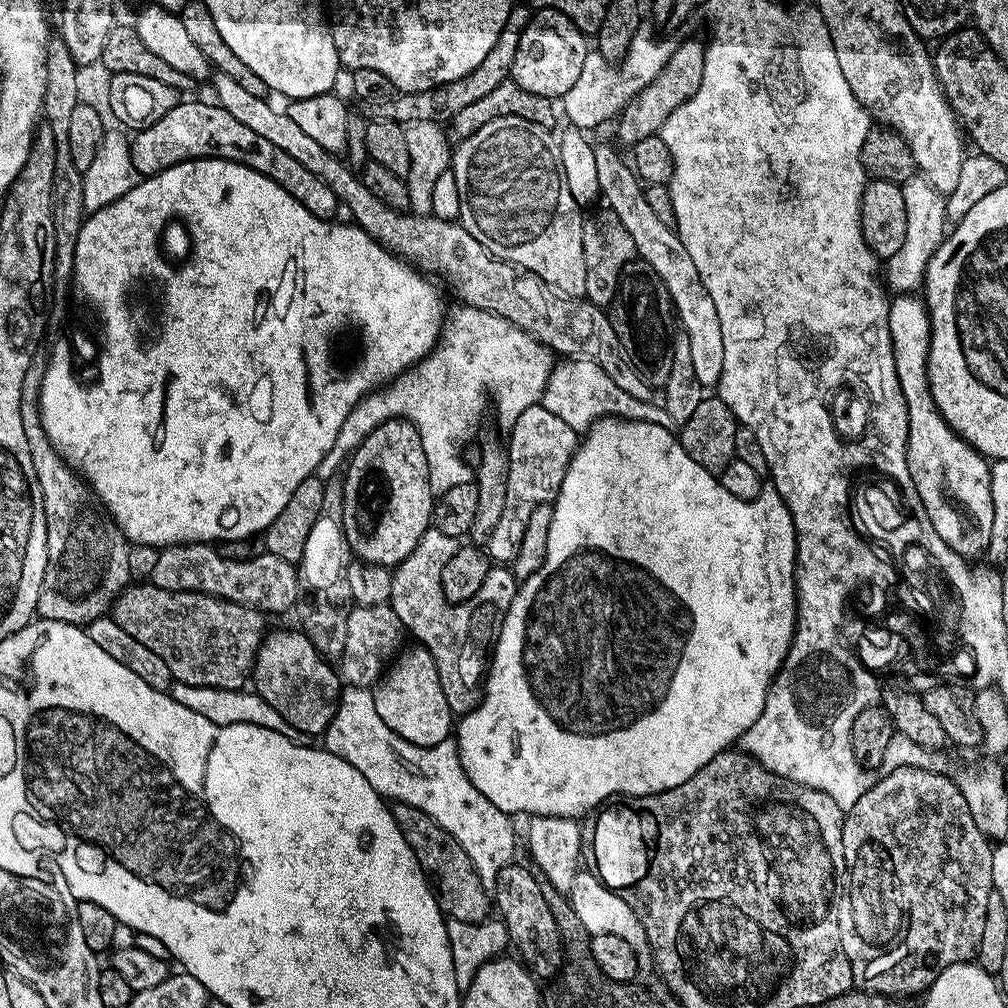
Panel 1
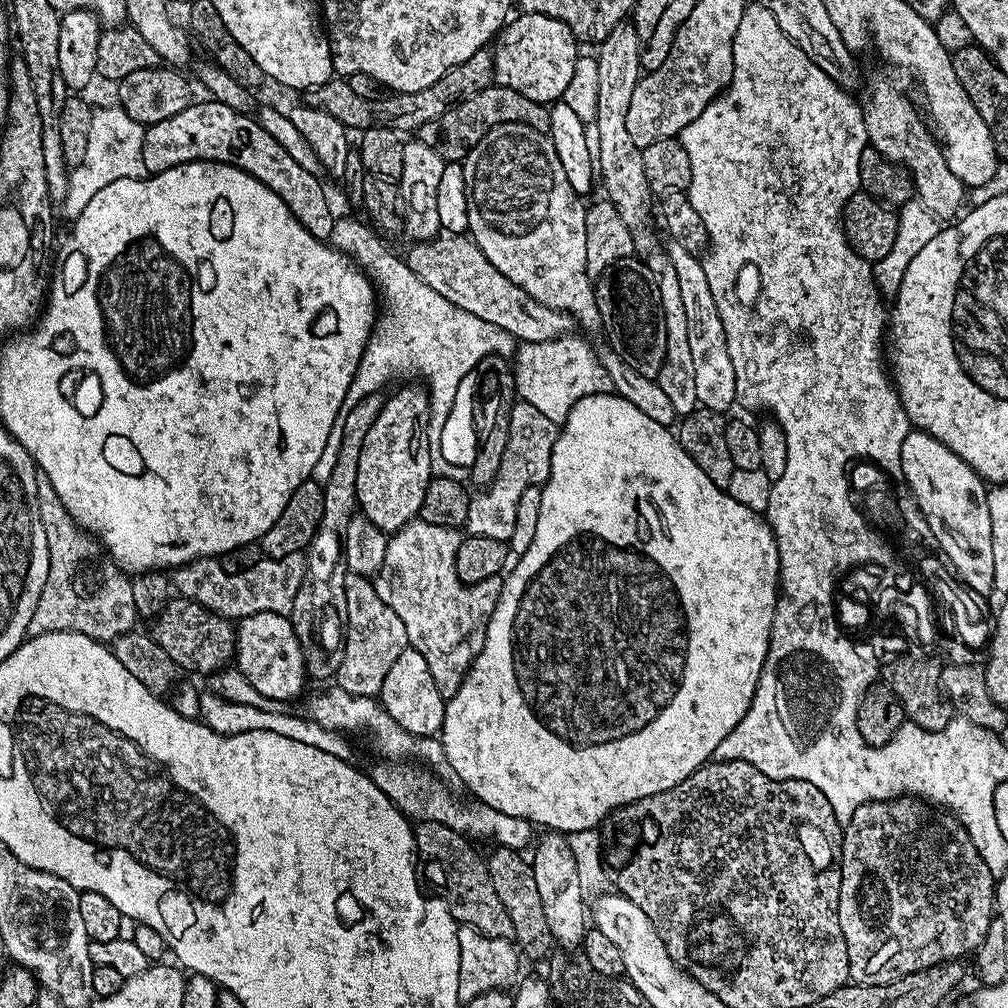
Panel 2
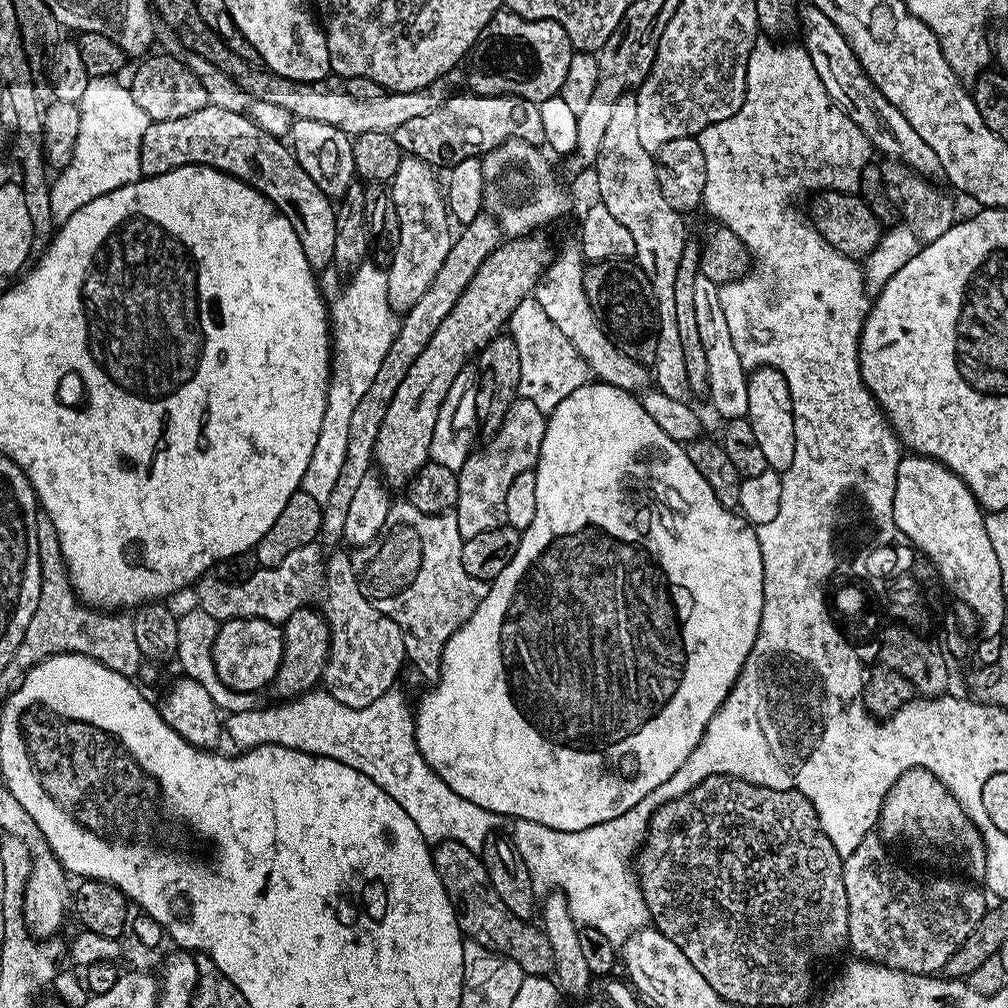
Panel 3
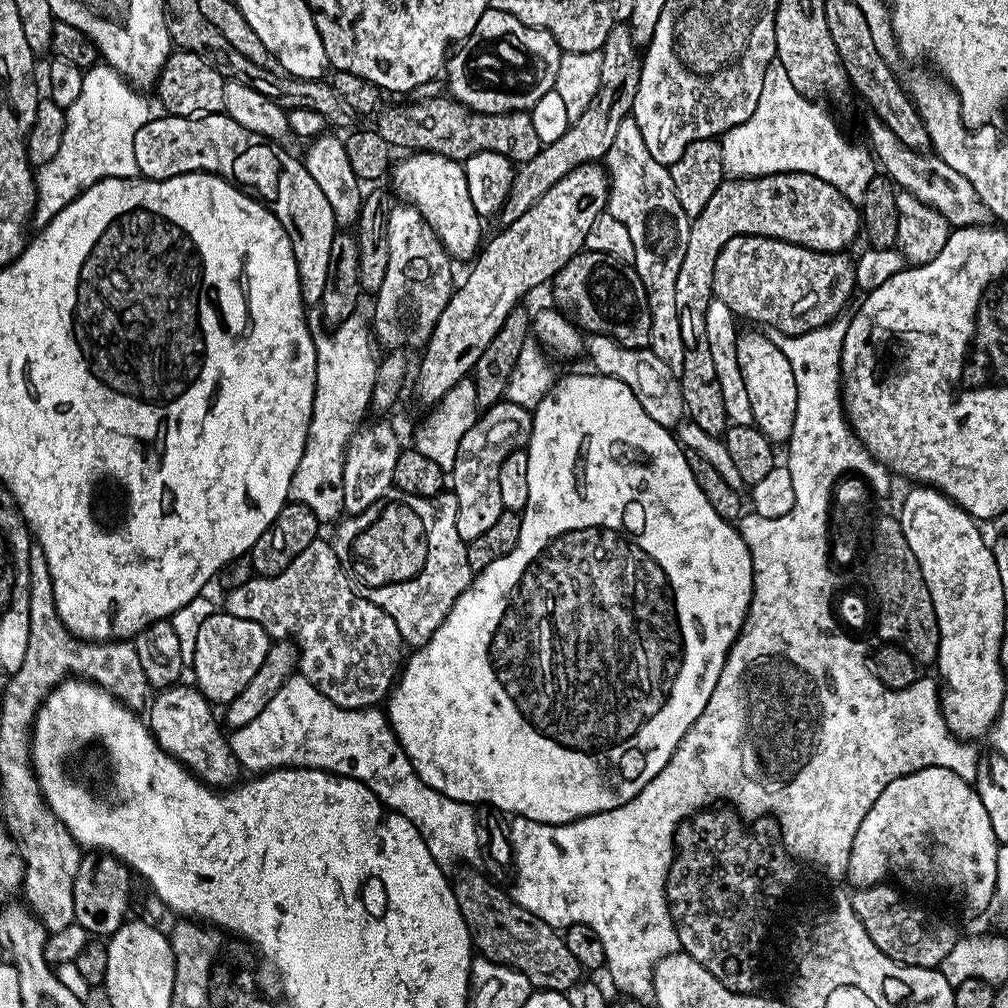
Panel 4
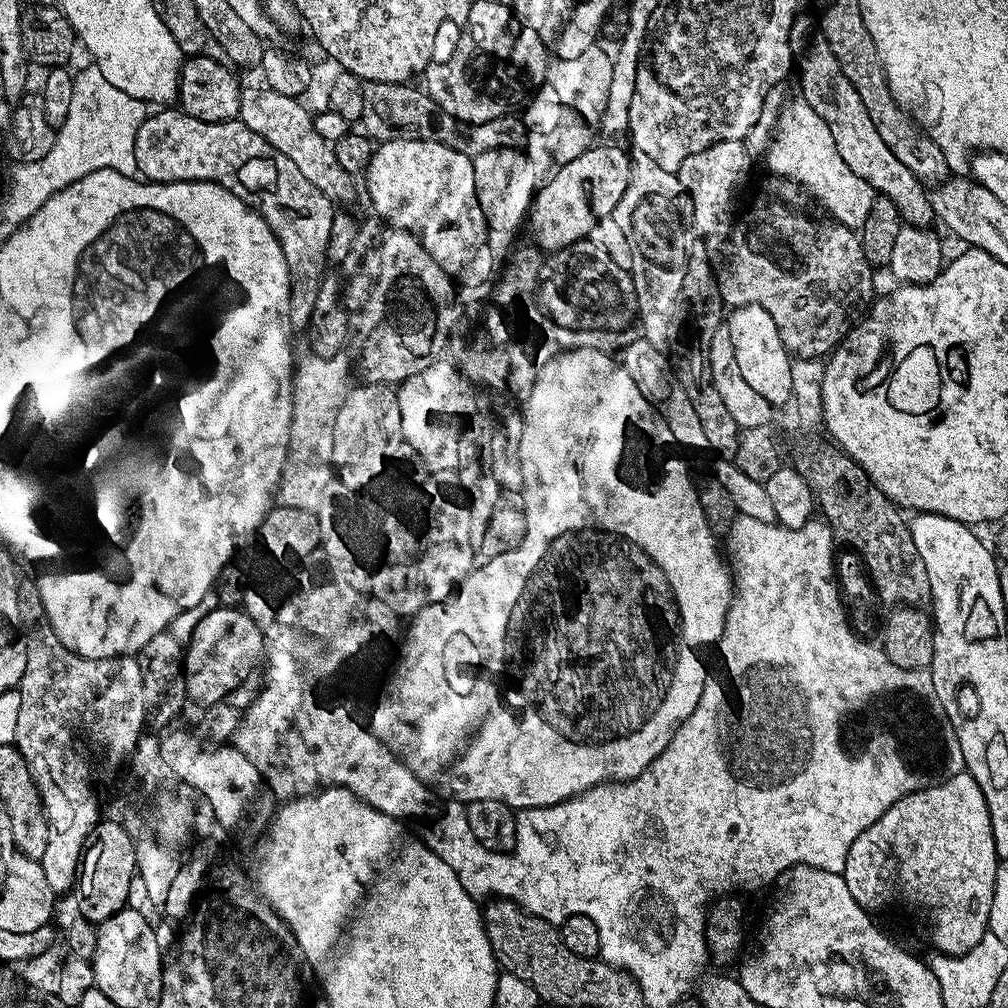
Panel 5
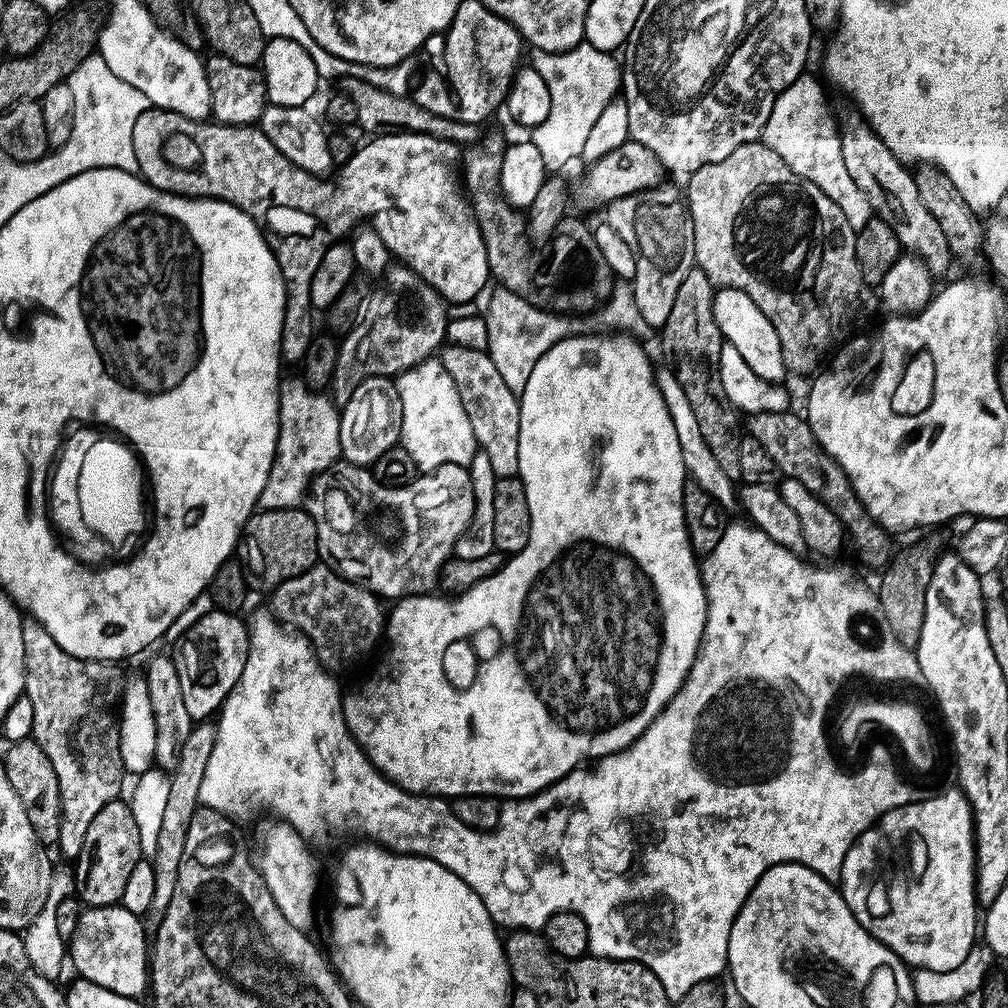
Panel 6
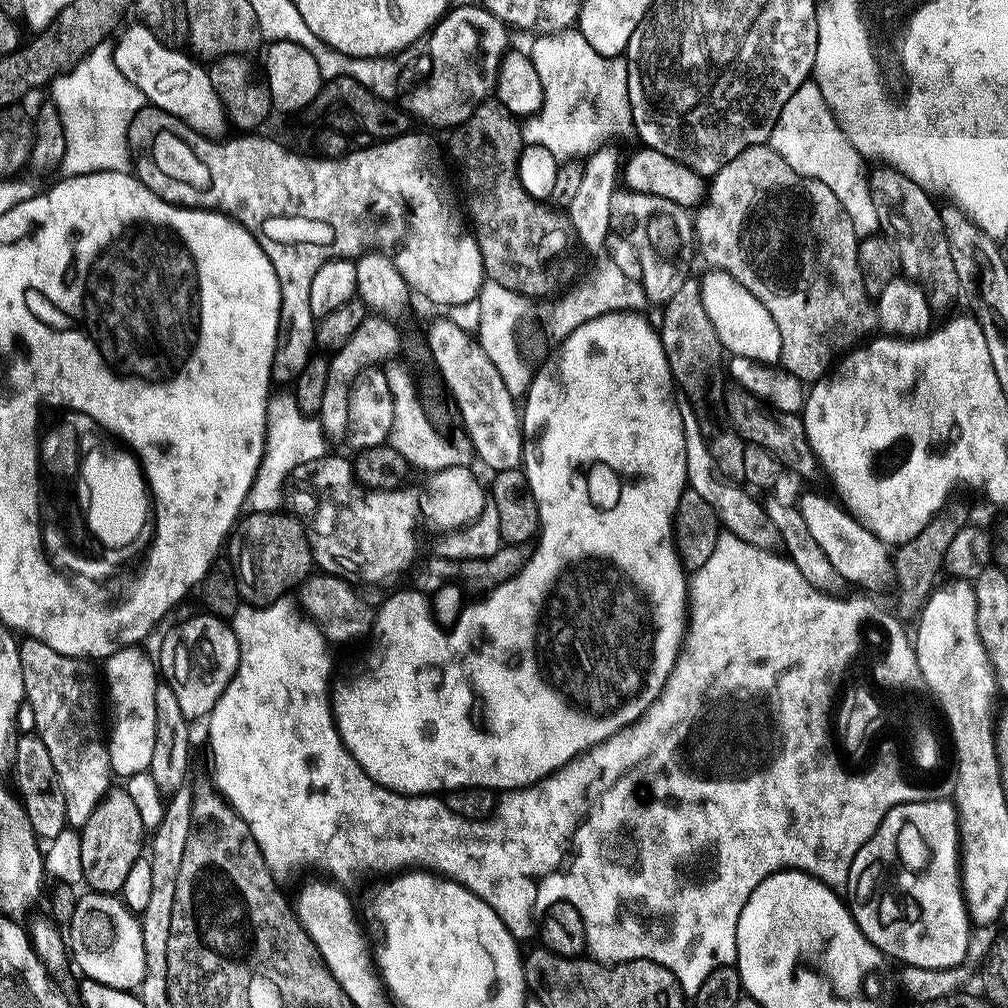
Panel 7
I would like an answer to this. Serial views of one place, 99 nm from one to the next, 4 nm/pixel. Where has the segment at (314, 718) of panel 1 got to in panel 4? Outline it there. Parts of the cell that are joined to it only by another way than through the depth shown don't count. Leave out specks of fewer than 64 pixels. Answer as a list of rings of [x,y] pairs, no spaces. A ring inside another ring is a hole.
[[[216,610],[199,627],[198,640],[194,645],[193,662],[190,665],[190,676],[192,672],[193,678],[196,679],[194,687],[212,706],[218,706],[218,704],[226,706],[234,698],[238,698],[238,694],[246,690],[250,678],[258,674],[258,666],[266,662],[269,647],[270,637],[266,634],[266,630],[262,630],[262,626],[258,626],[258,622],[250,622],[246,618],[234,618],[234,614],[230,614],[227,610]]]

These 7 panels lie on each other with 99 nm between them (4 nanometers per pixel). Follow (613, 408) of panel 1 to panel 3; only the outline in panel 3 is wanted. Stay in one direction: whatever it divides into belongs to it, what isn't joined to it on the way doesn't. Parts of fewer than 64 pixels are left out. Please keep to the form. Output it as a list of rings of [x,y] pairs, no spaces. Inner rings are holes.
[[[534,296],[523,299],[513,312],[518,322],[517,339],[524,342],[521,347],[521,372],[518,396],[532,401],[538,410],[550,413],[557,408],[563,398],[572,394],[578,387],[589,383],[592,375],[589,364],[570,343],[570,338],[547,317],[546,310]],[[524,340],[530,340],[527,343]]]

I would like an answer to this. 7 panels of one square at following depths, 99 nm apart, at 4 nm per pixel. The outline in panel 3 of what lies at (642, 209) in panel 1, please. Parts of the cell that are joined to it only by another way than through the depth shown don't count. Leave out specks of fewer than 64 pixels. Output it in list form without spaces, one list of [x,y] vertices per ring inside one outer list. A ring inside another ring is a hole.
[[[701,275],[694,282],[694,322],[698,325],[698,338],[702,338],[702,351],[706,354],[706,400],[712,403],[718,415],[724,416],[725,421],[745,419],[748,415],[749,373],[742,366],[742,358],[738,358],[738,350],[734,350],[734,341],[730,338],[730,329],[722,311],[719,287]]]

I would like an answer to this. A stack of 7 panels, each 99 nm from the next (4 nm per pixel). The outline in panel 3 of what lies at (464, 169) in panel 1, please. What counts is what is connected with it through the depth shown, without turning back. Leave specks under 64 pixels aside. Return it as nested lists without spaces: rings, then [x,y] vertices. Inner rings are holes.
[[[507,140],[494,150],[485,152],[480,164],[484,179],[483,211],[500,225],[508,238],[519,238],[532,233],[543,224],[556,220],[568,212],[568,196],[552,173],[552,164],[539,148],[525,140]],[[579,247],[564,248],[561,252],[559,249],[558,255],[536,284],[534,297],[542,304],[543,310],[546,310],[547,317],[554,322],[554,325],[570,338],[571,345],[589,364],[591,375],[597,381],[610,386],[618,386],[633,394],[643,393],[650,384],[649,365],[639,364],[634,358],[622,354],[622,350],[618,350],[615,342],[608,337],[604,325],[601,324],[596,317],[595,310],[590,306],[590,298],[586,298],[585,267],[586,261]]]

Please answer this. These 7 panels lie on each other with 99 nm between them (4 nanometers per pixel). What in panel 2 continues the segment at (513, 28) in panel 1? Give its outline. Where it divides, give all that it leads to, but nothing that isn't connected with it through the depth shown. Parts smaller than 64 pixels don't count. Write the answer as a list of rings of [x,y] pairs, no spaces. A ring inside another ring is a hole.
[[[482,47],[474,54],[470,54],[466,62],[442,74],[442,78],[438,78],[434,86],[426,86],[426,90],[392,92],[385,94],[382,98],[361,98],[354,90],[350,90],[347,79],[333,78],[311,89],[307,93],[307,103],[313,108],[326,110],[326,114],[338,118],[338,122],[342,122],[349,130],[389,128],[401,134],[412,134],[426,122],[438,118],[438,114],[446,114],[446,110],[450,110],[460,101],[468,100],[474,94],[491,88],[493,83],[492,53],[487,47]]]

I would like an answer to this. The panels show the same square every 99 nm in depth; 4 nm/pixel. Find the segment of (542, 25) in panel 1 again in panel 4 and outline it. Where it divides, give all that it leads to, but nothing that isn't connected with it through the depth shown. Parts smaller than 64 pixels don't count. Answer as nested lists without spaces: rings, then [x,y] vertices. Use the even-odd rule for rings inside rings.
[[[489,6],[482,18],[478,18],[478,26],[474,26],[470,35],[451,53],[446,64],[446,88],[451,99],[487,116],[507,112],[528,112],[536,105],[538,98],[542,98],[542,94],[555,89],[561,55],[558,42],[546,30],[526,26],[518,18],[514,18],[514,14],[506,14]]]

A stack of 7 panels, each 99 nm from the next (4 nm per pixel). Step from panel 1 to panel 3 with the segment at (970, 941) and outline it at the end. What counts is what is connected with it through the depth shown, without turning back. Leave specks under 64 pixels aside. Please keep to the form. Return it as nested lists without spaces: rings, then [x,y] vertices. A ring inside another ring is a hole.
[[[869,834],[858,842],[854,854],[843,857],[844,885],[848,903],[848,944],[857,957],[874,964],[885,964],[899,972],[926,976],[939,973],[946,962],[970,938],[970,930],[982,922],[990,907],[985,889],[952,876],[915,876],[888,853],[889,845],[879,835]]]

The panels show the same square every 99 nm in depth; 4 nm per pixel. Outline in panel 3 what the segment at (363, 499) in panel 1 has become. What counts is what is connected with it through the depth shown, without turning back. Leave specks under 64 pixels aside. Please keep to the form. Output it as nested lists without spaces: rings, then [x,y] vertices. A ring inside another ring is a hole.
[[[529,234],[511,242],[501,243],[495,248],[478,266],[478,274],[470,278],[470,286],[454,302],[454,310],[442,318],[442,326],[434,330],[434,338],[426,342],[426,350],[418,354],[414,366],[410,366],[410,374],[406,374],[404,381],[398,385],[398,390],[394,393],[394,398],[390,401],[390,407],[386,410],[386,418],[382,418],[382,426],[378,430],[376,447],[374,449],[374,464],[378,469],[385,485],[389,489],[403,489],[422,470],[424,464],[429,463],[431,454],[431,439],[434,436],[435,424],[439,422],[439,414],[442,410],[443,400],[450,393],[450,388],[454,380],[462,369],[469,367],[470,361],[487,346],[501,331],[504,323],[513,319],[513,312],[523,299],[533,295],[536,284],[540,281],[547,270],[549,264],[554,259],[554,248],[548,245],[548,240],[544,234]]]

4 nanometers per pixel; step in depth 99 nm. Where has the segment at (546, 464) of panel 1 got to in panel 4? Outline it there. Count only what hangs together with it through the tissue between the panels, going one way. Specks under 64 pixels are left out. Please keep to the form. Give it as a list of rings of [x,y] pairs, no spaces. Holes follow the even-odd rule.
[[[501,399],[496,404],[492,404],[485,407],[483,411],[479,413],[474,422],[474,426],[470,426],[470,430],[466,430],[465,436],[462,438],[462,442],[458,442],[458,454],[454,458],[454,466],[450,473],[450,492],[455,496],[458,502],[458,534],[465,542],[478,538],[478,534],[483,534],[485,530],[490,530],[490,526],[494,526],[494,522],[498,522],[498,518],[506,509],[502,506],[502,494],[498,490],[498,472],[502,470],[502,462],[506,462],[506,458],[510,453],[523,449],[527,445],[530,434],[532,433],[532,412],[529,409],[523,408],[519,404],[512,402],[508,399]]]

